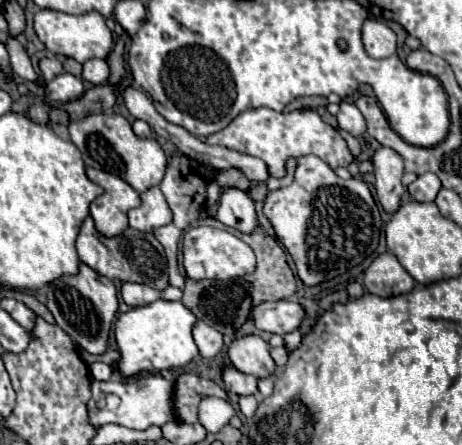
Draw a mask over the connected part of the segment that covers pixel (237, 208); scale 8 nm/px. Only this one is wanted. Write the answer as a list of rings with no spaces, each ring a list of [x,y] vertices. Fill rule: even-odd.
[[[228,188],[220,196],[220,208],[216,216],[224,226],[242,234],[252,234],[258,228],[258,216],[250,196],[238,188]]]

